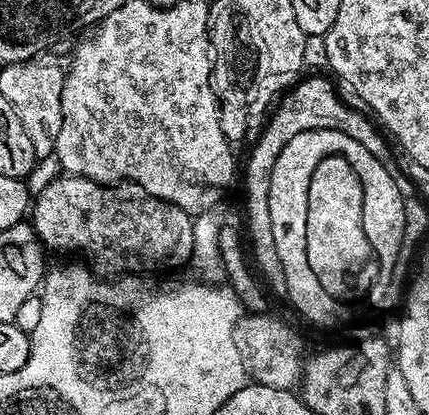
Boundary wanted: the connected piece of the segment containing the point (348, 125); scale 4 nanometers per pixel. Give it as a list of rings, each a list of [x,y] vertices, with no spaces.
[[[313,73],[310,75],[310,79],[302,78],[300,82],[276,104],[275,110],[265,121],[261,136],[248,148],[249,156],[245,159],[246,228],[244,227],[244,230],[247,232],[247,243],[251,248],[252,262],[259,272],[260,278],[264,280],[266,284],[273,283],[276,279],[278,282],[278,280],[282,278],[279,249],[275,249],[275,233],[271,233],[269,194],[271,193],[271,169],[275,167],[275,161],[279,157],[279,153],[283,153],[283,145],[287,145],[287,141],[291,141],[291,137],[295,137],[304,131],[335,129],[336,131],[347,133],[347,137],[355,137],[355,141],[359,141],[359,145],[363,145],[363,149],[367,149],[367,153],[371,153],[371,157],[378,159],[383,166],[387,168],[394,166],[393,155],[389,152],[388,145],[385,144],[386,136],[378,130],[374,120],[370,118],[364,110],[361,110],[361,112],[356,111],[353,107],[348,107],[348,105],[337,96],[336,89],[324,79],[324,74]]]

